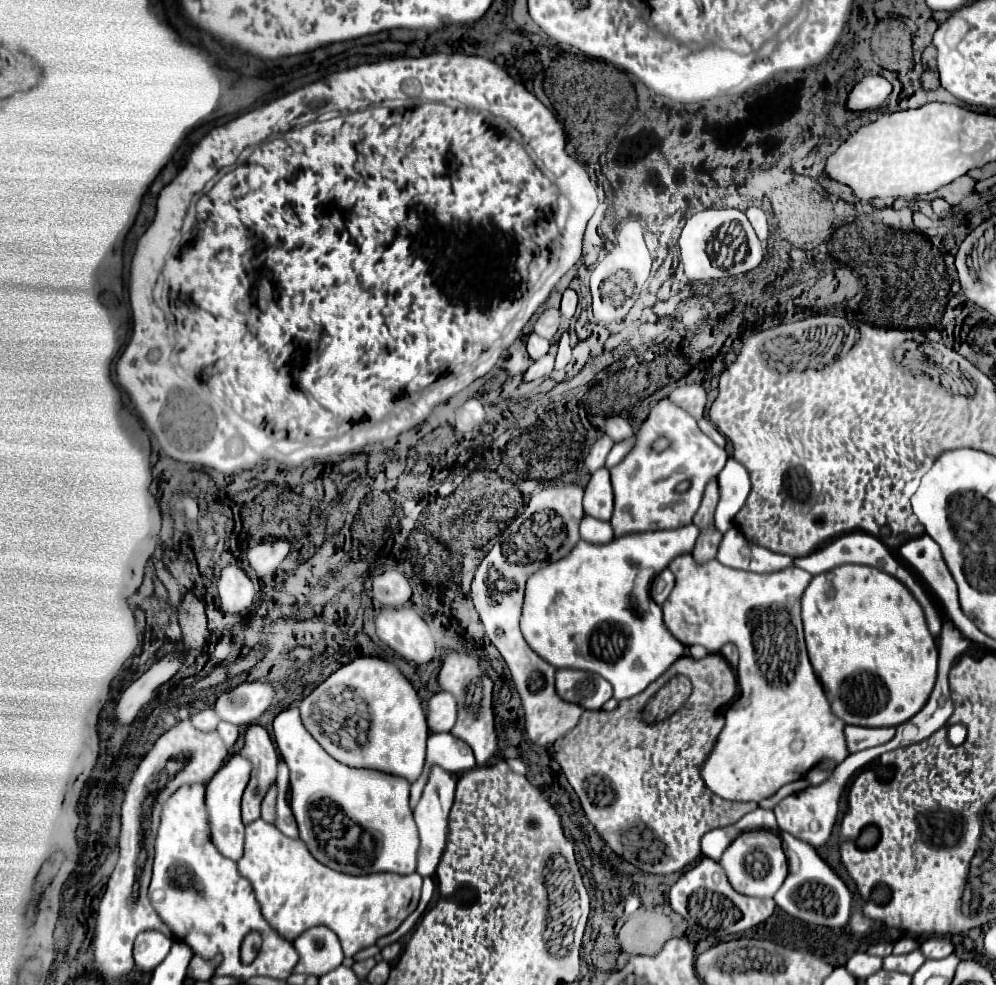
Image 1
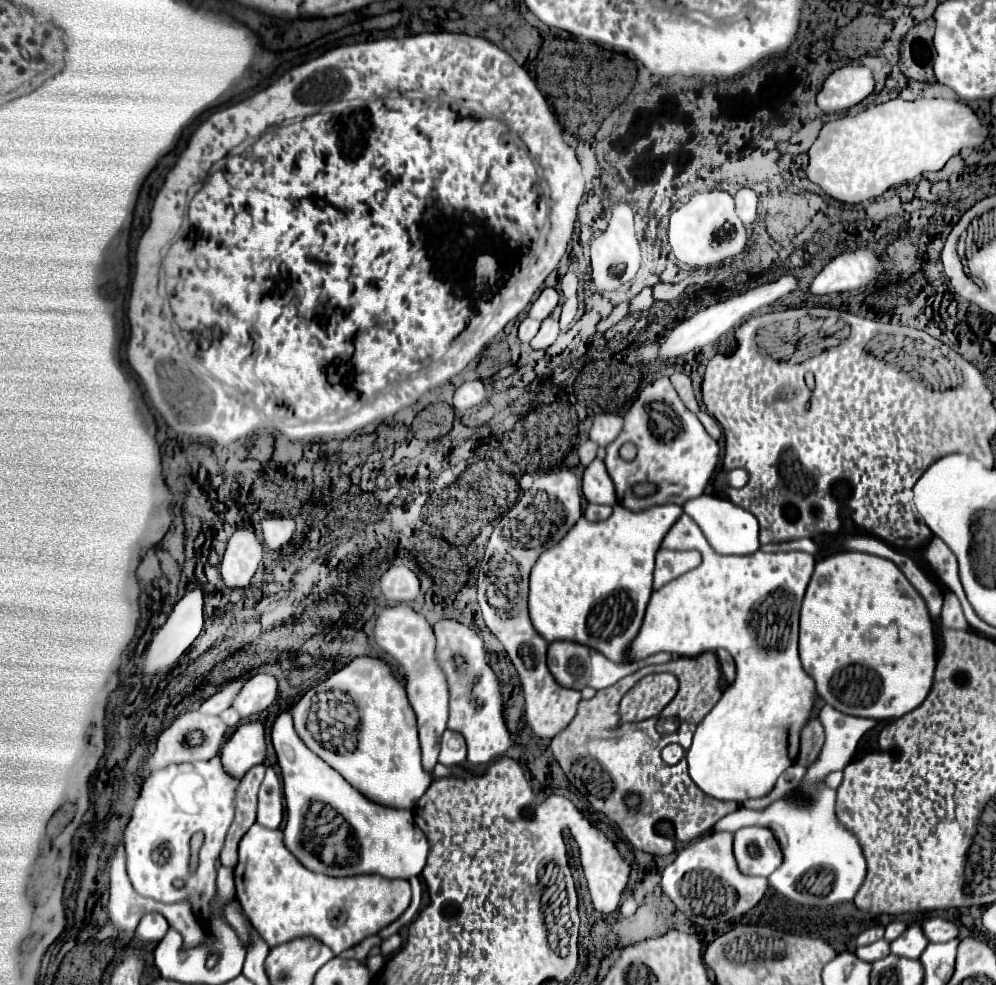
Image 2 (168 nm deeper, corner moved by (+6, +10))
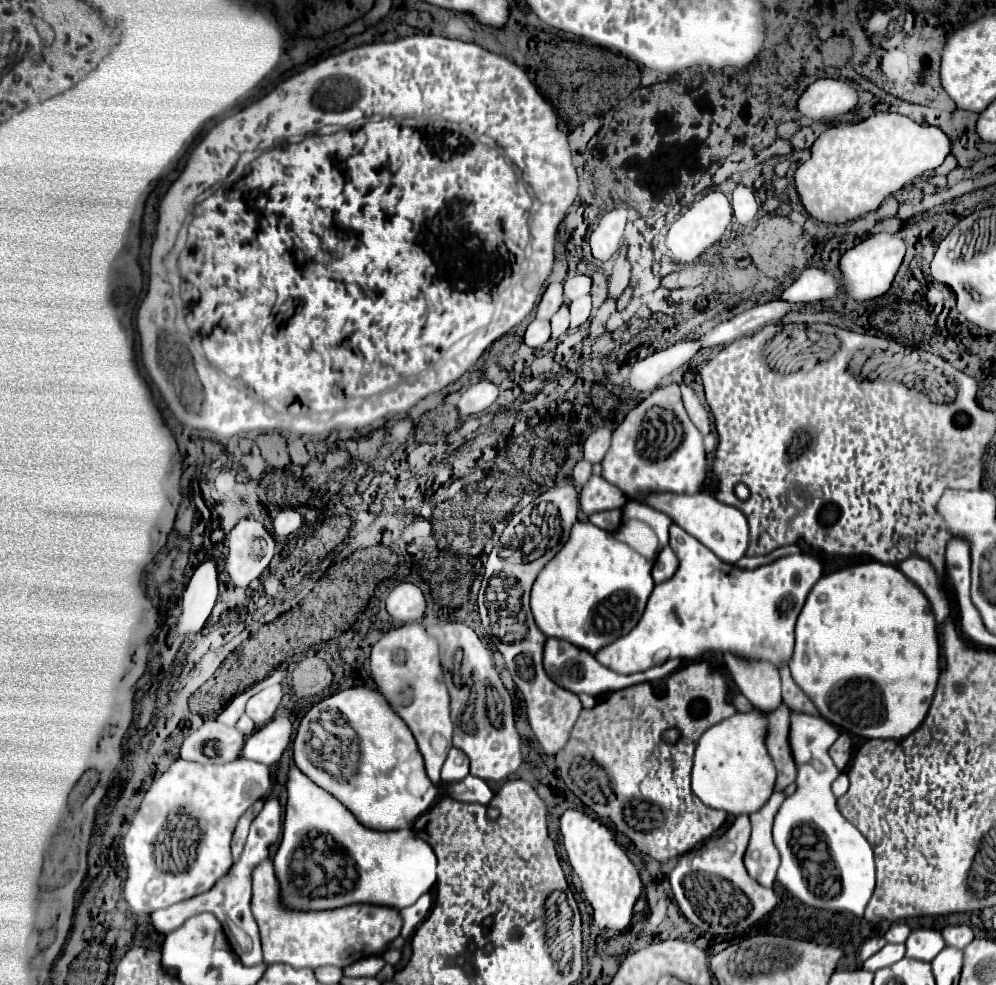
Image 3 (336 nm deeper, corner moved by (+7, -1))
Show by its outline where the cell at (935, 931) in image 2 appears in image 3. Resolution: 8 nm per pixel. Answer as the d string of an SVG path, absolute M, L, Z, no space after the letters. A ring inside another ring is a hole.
M946 926L946 928L942 928L942 938L944 938L946 946L964 948L964 946L968 946L968 942L974 940L974 932L970 926Z

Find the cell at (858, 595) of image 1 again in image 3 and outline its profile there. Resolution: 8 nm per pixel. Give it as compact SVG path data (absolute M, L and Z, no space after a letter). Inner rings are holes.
M876 560L850 566L822 576L810 590L796 622L796 648L790 672L822 718L840 730L862 738L900 740L922 724L936 691L940 674L936 627L926 596L894 566Z

